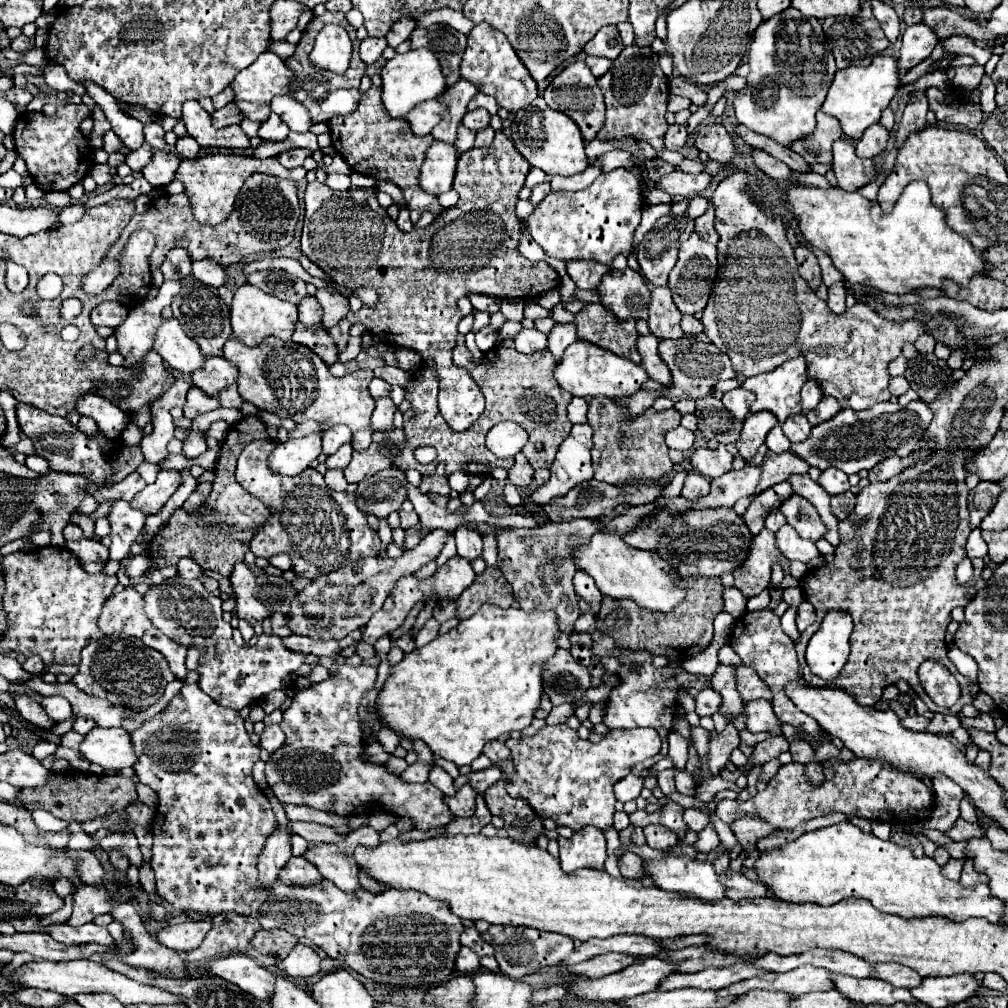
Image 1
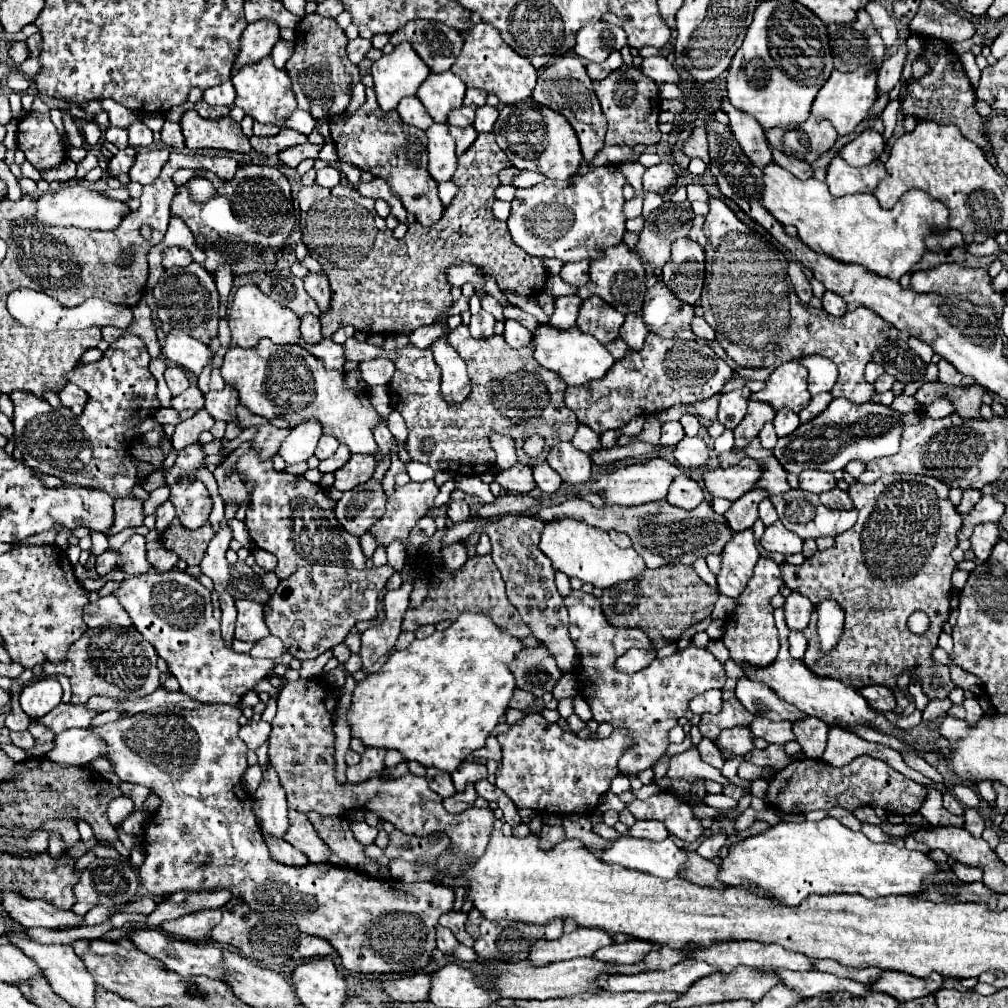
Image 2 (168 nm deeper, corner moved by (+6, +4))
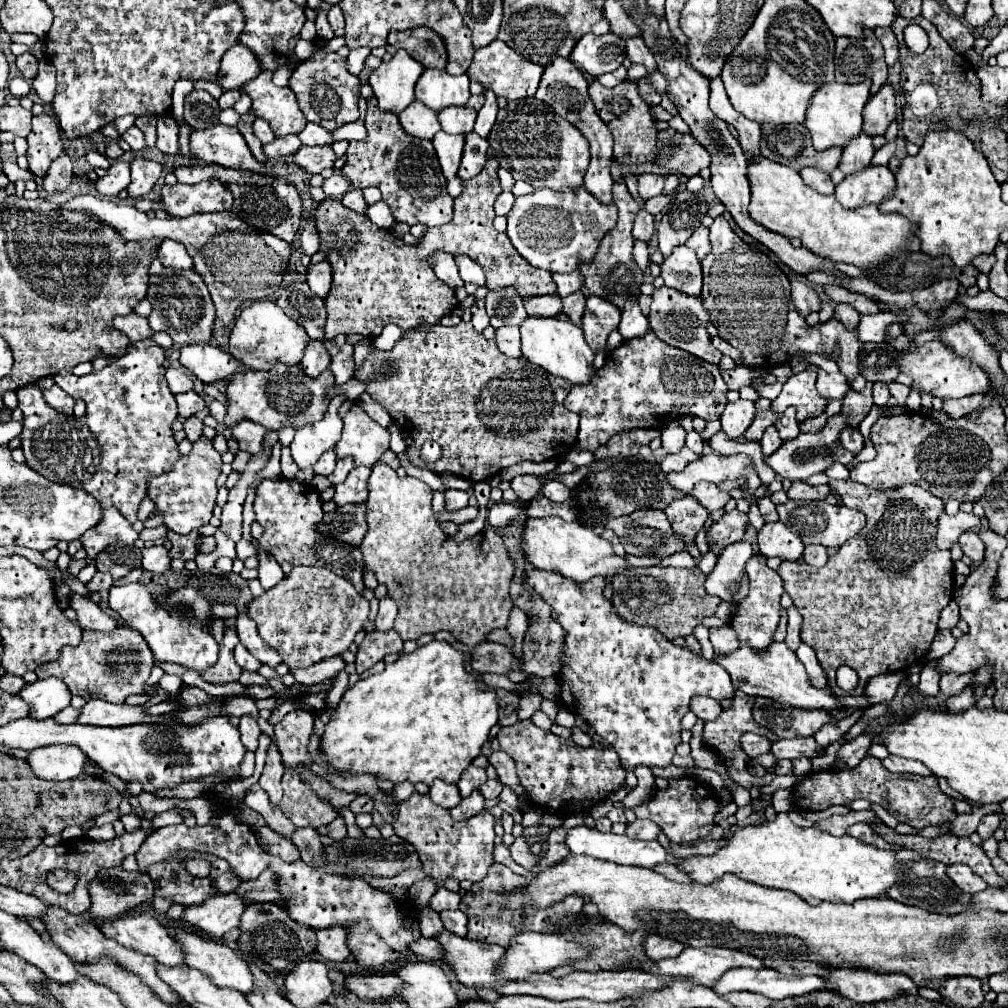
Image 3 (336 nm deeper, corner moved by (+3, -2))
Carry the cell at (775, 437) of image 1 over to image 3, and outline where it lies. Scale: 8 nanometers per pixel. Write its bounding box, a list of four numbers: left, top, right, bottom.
[761,426,783,456]

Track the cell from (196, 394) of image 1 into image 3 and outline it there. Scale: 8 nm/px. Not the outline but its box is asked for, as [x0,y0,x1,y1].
[177,392,205,418]

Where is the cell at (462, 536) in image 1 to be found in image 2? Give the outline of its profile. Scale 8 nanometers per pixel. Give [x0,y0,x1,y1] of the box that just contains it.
[446,500,470,522]

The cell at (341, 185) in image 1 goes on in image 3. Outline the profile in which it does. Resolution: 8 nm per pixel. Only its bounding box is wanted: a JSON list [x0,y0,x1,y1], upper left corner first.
[321,174,349,200]

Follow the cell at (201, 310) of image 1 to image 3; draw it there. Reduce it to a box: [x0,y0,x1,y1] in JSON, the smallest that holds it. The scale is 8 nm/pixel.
[147,268,215,344]

